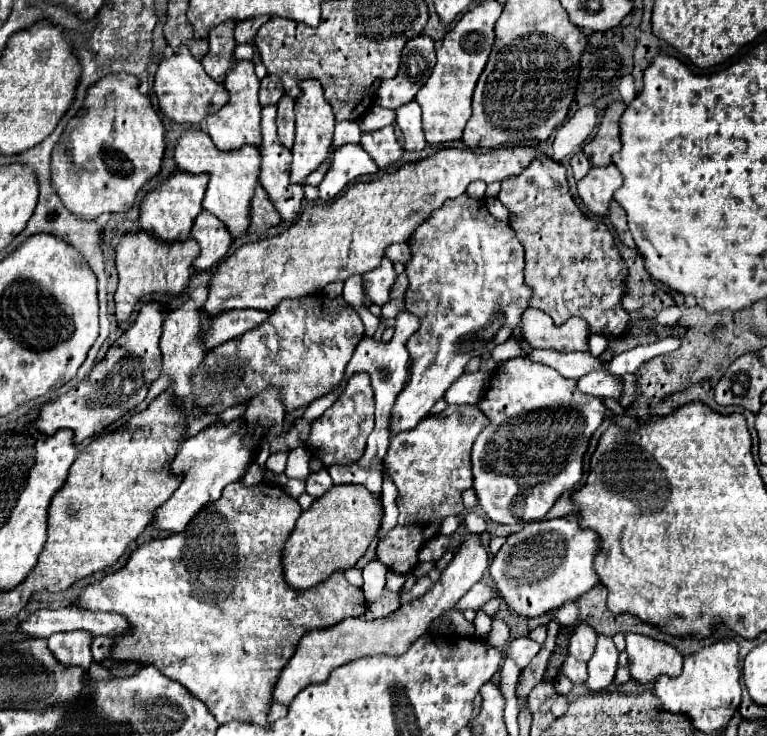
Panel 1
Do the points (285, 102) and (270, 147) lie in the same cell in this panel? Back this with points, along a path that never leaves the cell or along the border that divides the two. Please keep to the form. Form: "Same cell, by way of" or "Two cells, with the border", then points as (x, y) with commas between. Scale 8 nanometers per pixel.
Two cells, with the border (277, 106), (276, 124), (278, 127), (278, 138), (279, 141), (287, 149), (291, 150)

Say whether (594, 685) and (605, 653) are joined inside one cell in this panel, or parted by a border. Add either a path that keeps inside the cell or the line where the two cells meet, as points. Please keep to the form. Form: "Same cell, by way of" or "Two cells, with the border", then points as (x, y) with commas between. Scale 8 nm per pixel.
Same cell, by way of (595, 673)

